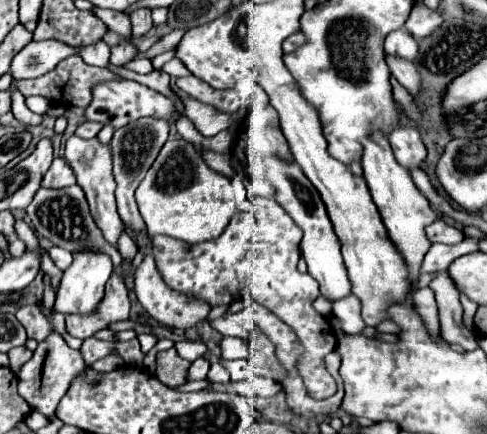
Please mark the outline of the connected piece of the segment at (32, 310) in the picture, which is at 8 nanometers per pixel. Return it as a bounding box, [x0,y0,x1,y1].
[17,305,81,349]

